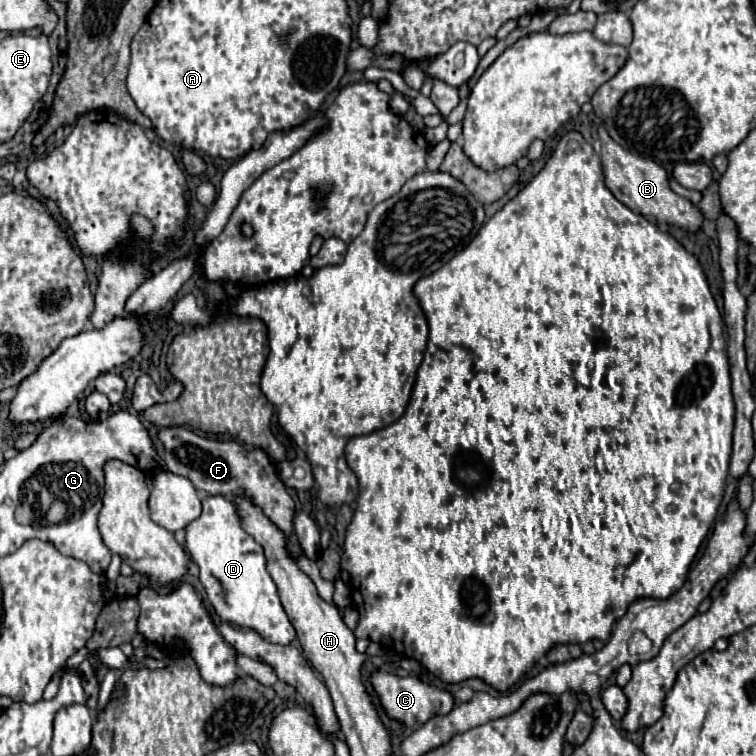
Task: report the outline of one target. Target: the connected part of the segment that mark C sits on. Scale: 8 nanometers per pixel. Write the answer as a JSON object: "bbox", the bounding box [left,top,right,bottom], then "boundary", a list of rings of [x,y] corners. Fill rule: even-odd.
{"bbox":[368,671,454,727],"boundary":[[[374,671],[368,677],[368,681],[374,687],[374,691],[376,691],[378,699],[380,699],[380,705],[386,711],[386,715],[390,719],[394,719],[394,721],[400,721],[400,723],[408,725],[408,727],[422,725],[432,715],[446,715],[454,707],[454,697],[448,691],[430,687],[428,683],[424,683],[424,681],[416,679],[416,677],[404,677],[402,679],[402,677],[396,677],[394,673],[390,673],[390,671]]]}

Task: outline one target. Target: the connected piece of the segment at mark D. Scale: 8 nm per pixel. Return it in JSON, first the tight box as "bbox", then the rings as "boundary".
{"bbox":[186,495,296,645],"boundary":[[[224,495],[202,499],[202,513],[186,525],[186,549],[194,563],[200,567],[200,581],[206,587],[208,599],[222,621],[256,629],[266,641],[288,645],[296,631],[288,621],[276,585],[266,571],[266,557],[262,547],[240,527],[236,505]]]}

